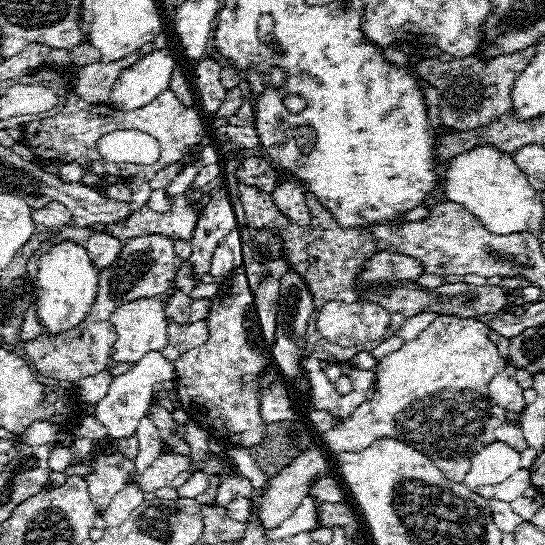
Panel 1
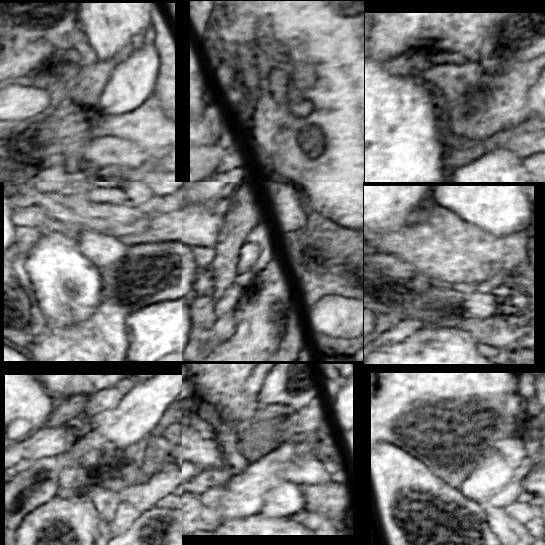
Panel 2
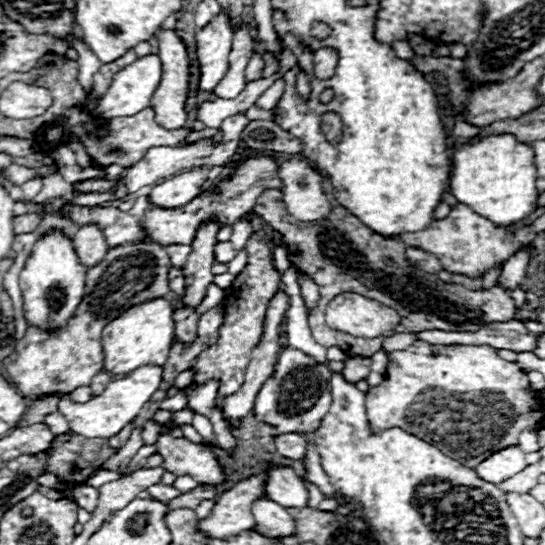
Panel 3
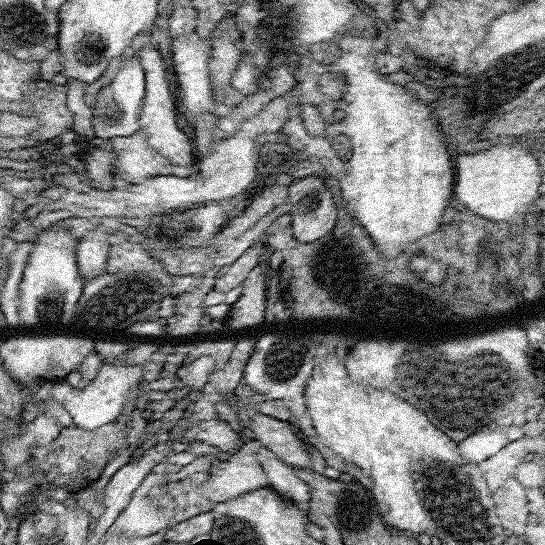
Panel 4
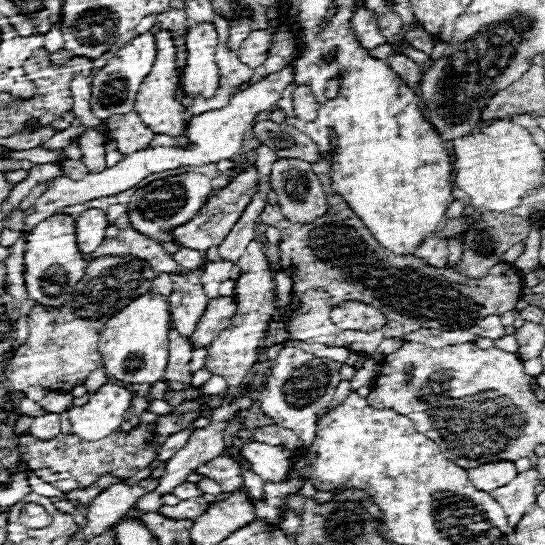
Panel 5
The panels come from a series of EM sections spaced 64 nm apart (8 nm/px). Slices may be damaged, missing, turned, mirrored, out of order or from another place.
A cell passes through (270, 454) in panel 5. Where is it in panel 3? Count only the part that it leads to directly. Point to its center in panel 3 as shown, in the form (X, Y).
(286, 489)

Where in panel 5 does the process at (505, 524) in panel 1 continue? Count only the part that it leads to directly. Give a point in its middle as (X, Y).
(534, 533)

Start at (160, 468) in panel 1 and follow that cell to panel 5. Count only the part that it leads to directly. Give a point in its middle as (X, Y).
(106, 510)

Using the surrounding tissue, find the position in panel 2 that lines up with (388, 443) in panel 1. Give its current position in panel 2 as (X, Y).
(388, 449)

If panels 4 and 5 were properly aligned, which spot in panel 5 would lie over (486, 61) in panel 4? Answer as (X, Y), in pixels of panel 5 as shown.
(472, 27)

